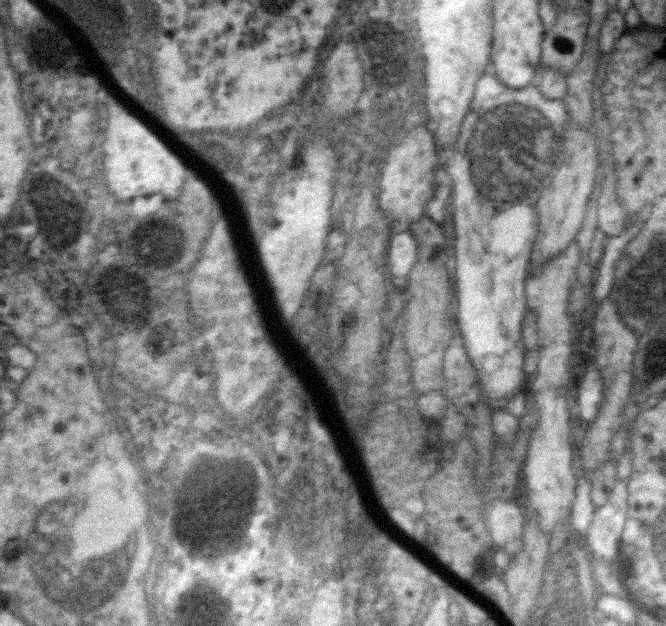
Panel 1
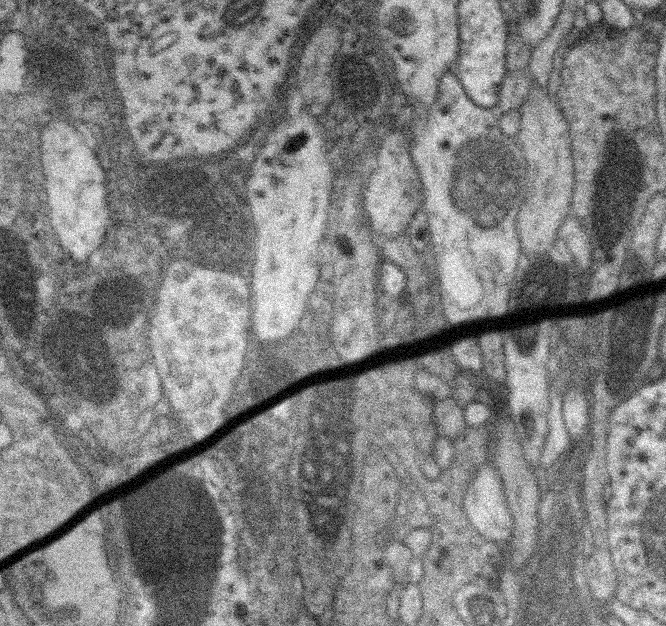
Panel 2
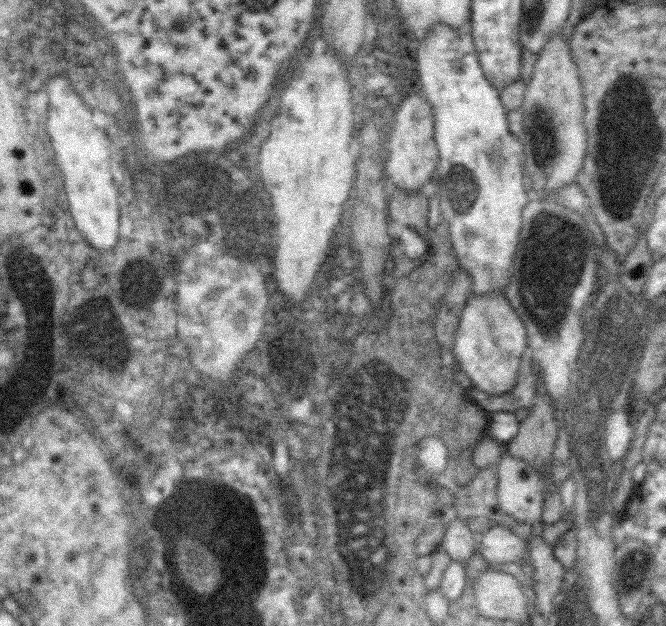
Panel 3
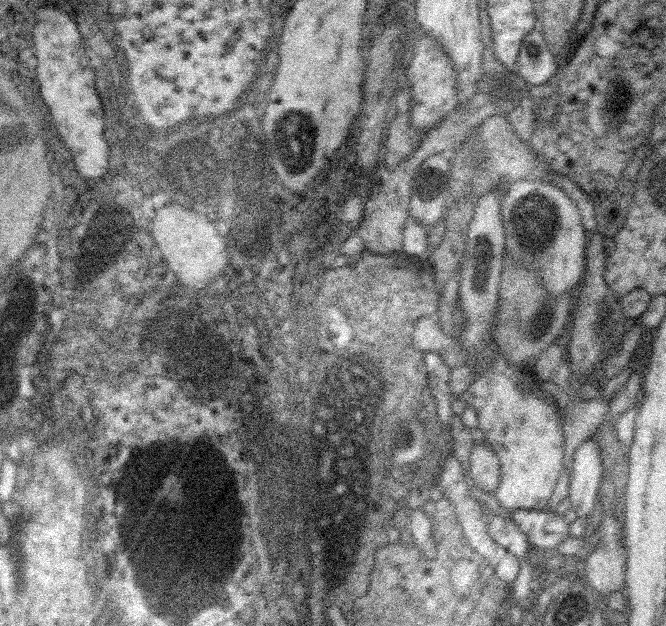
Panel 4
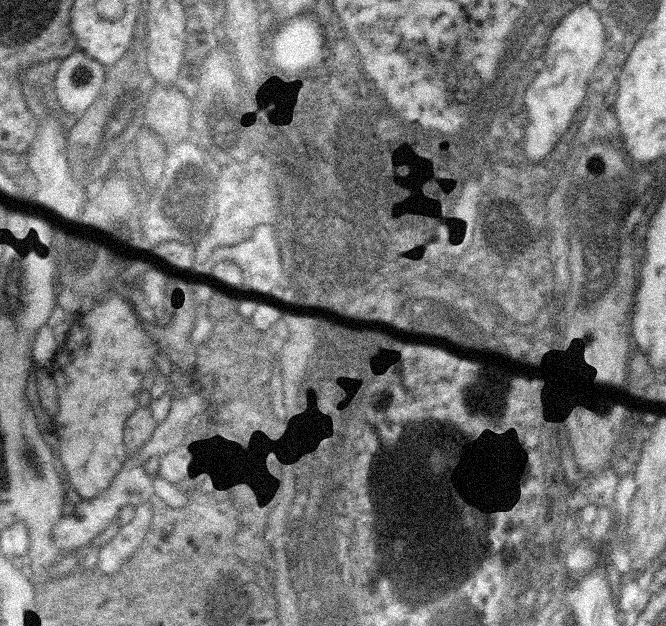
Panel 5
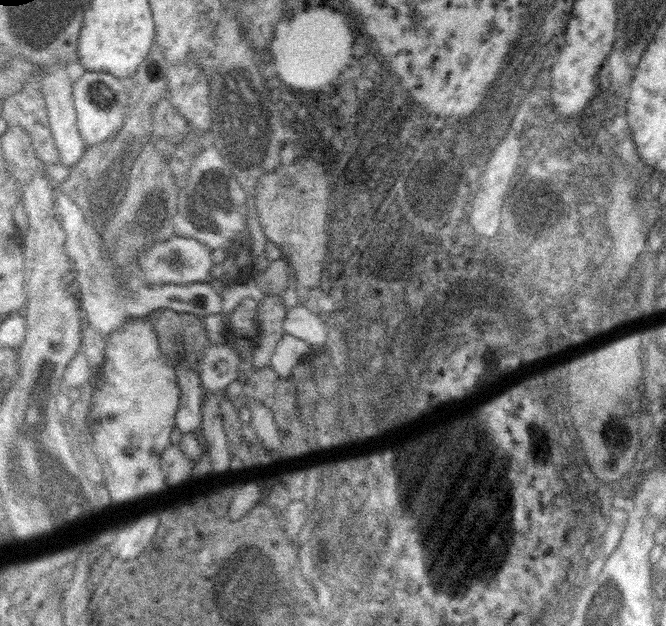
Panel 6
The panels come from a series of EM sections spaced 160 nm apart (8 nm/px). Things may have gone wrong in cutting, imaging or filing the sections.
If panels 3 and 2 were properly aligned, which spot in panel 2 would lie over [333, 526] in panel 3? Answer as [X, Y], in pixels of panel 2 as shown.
[300, 514]

